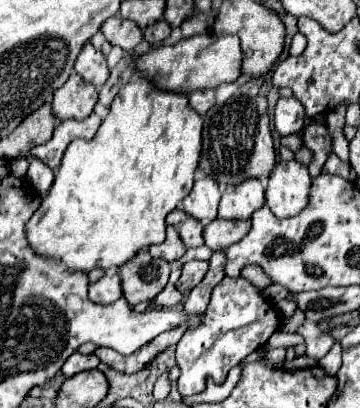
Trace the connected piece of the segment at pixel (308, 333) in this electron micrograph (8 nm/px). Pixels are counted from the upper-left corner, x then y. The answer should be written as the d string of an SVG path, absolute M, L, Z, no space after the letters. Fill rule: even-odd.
M306 320L300 326L298 334L302 334L304 340L306 340L306 352L308 352L308 356L310 358L316 358L316 360L320 360L332 348L332 344L334 344L334 340L328 334L324 334L318 328L318 324L314 324L310 320Z

